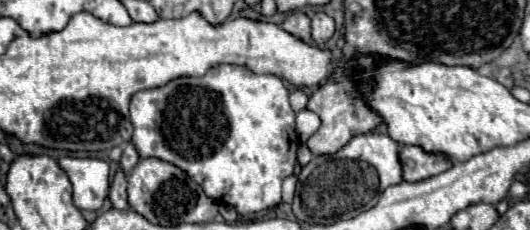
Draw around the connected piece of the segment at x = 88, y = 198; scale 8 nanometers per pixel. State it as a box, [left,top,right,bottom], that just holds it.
[58,157,110,211]

